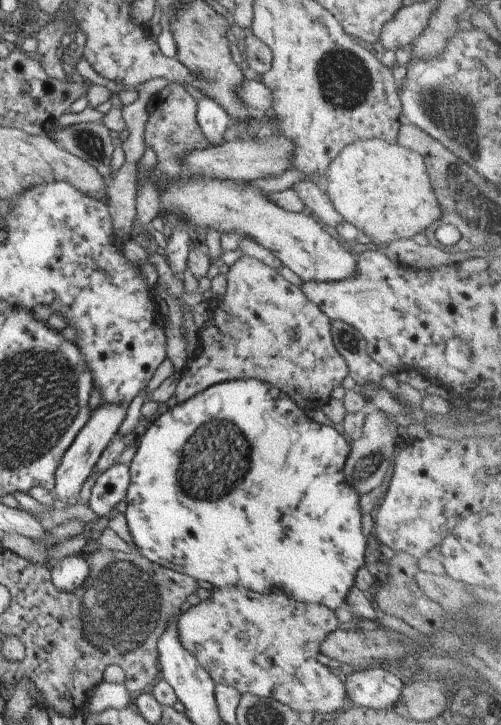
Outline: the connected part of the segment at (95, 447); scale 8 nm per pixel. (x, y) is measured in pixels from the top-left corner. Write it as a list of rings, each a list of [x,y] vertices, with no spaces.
[[[101,403],[97,410],[92,412],[89,422],[80,430],[73,444],[62,458],[60,467],[55,475],[55,486],[51,491],[57,505],[61,507],[73,507],[79,503],[79,495],[82,486],[89,480],[93,474],[96,464],[102,455],[102,452],[108,447],[117,434],[119,427],[125,420],[127,407],[125,405],[104,405]]]

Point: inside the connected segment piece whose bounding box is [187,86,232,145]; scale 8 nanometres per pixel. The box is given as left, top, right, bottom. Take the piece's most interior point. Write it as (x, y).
(213, 121)

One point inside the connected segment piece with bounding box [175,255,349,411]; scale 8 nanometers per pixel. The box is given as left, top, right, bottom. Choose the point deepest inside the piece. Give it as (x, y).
(265, 328)

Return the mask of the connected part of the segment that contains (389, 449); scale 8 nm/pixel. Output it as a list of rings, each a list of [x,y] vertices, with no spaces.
[[[379,409],[365,416],[362,435],[350,445],[351,452],[343,469],[347,484],[360,497],[369,495],[372,490],[384,483],[386,474],[393,466],[394,457],[400,450],[398,446],[394,445],[394,442],[401,431],[402,429],[397,424],[390,422]]]

